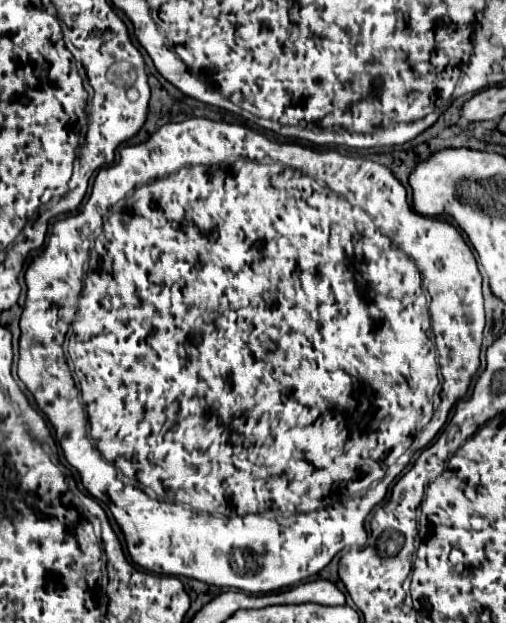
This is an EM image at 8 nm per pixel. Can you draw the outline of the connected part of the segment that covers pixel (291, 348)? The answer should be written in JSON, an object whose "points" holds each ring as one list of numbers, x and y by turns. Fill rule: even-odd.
{"points":[[195,117,195,119,181,121,181,123,163,125,157,133,151,135,151,139,147,139,145,143,135,145,135,147,125,147,125,149,119,151,119,155,121,157,119,157,117,163,107,165,107,167,103,167,97,173,91,197,85,203,85,207,78,213,65,217,65,219,61,219,61,221,57,221,53,225,53,233,51,233,51,237,47,241,47,247,43,247,43,251,31,261,31,265,29,265,29,269,25,273,27,301,25,301,25,309,23,309,21,323,19,323,21,325,21,339,19,339,17,375,25,383,25,387,33,393,33,397,35,397,35,401,37,401,37,405,42,411,41,413,55,427,55,435,57,435,57,441,59,441,59,445,61,445,61,449,65,453,65,459,79,471,85,489,93,497,97,497,97,499,101,499,101,501,105,501,109,505,115,521,119,523,119,527,125,533,129,555,139,567,143,567,147,571,153,571,153,573,185,575,185,577,193,577,193,579,199,579,199,581,215,585,215,587,233,587,233,589,241,589,241,591,255,593,255,595,259,595,259,593,267,595,267,593,275,593,279,589,297,585,299,581,303,581,303,579,319,573,323,567,327,567,331,563,331,559,341,549,353,547,353,545,357,545,357,547,365,545,365,541,367,541,365,517,385,497,389,483,407,467,413,454,419,449,423,449,425,445,429,445,429,441,444,427,455,403,461,397,465,397,465,393,467,393,469,385,471,385,471,377,479,369,479,351,477,349,481,347,481,337,483,337,483,327,485,327,485,311,483,311,483,295,481,295,481,273,477,269,477,261,475,261,471,249,467,247,467,243,463,241,461,233,455,227,451,227,447,221,429,219,429,217,423,217,423,215,415,213,407,205,405,187,393,177,393,173,387,167,383,167,383,165,379,165,379,163,362,156,341,154,336,149,321,151,297,143,279,143,279,141,268,139,266,135,257,133,251,128,247,128,247,126,231,125,231,123,225,123,225,121,211,121,211,119,203,119,203,117],[91,235,97,235,97,237,95,237,95,247,89,253,91,239,93,239],[71,321,73,321,73,335,71,335,71,341,69,341,69,357,73,361,73,373,75,373,75,377,79,381,83,401,79,399,79,389,77,389,77,385,75,385,75,381,71,377,69,365,67,365,65,355,63,355,63,341,65,341,65,335,67,335,67,329,69,329],[439,374,443,375,440,404,437,409,433,409,433,393,440,385],[83,403,85,403,85,407,89,411,89,427,91,427,89,433,95,439,95,443,87,435,87,411,85,411]]}

